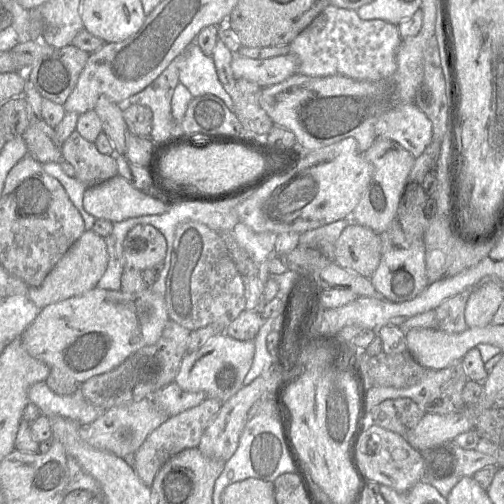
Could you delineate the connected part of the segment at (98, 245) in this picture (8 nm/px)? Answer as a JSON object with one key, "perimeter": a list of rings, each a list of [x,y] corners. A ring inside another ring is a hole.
{"perimeter":[[[86,230],[51,269],[38,286],[28,289],[28,298],[40,309],[96,287],[108,266],[108,251],[105,238],[93,230]]]}

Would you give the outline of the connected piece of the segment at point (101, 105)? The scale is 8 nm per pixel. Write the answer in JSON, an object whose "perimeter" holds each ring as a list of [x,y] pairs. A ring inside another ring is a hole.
{"perimeter":[[[100,96],[94,107],[99,116],[103,133],[108,136],[115,147],[116,155],[123,156],[126,149],[128,129],[123,117],[122,107],[106,96]]]}

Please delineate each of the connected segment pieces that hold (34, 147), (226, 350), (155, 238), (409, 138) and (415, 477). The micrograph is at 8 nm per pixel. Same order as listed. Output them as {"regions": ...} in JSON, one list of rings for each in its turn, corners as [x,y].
{"regions":[[[[43,119],[35,124],[29,124],[22,136],[28,152],[40,163],[62,161],[62,144],[57,140],[55,129]]],[[[225,332],[220,333],[199,350],[185,354],[174,382],[185,391],[204,392],[207,397],[224,402],[244,386],[243,381],[251,368],[254,354],[254,340],[239,341]]],[[[140,224],[126,235],[123,249],[124,267],[143,271],[163,262],[167,243],[157,228],[149,224]]],[[[414,104],[398,105],[377,120],[374,131],[377,138],[392,140],[419,157],[432,141],[432,124]]],[[[369,423],[357,444],[357,459],[369,481],[386,485],[399,493],[408,492],[422,481],[423,458],[420,451],[413,448],[407,440],[391,431]]]]}

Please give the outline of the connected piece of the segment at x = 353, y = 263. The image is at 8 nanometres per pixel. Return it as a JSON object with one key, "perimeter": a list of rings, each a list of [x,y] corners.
{"perimeter":[[[356,222],[347,226],[334,245],[334,261],[342,268],[371,278],[381,259],[379,233]]]}

